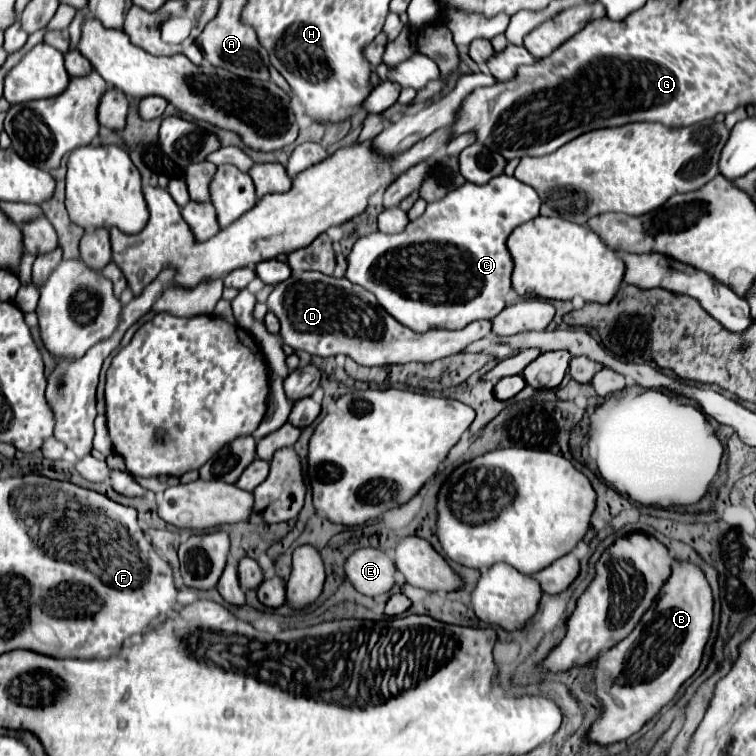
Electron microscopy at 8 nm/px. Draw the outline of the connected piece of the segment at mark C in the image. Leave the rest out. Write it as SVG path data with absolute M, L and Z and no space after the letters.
M498 175L494 177L492 181L488 181L486 185L474 185L474 183L464 183L462 187L454 189L452 193L448 193L446 197L442 197L440 201L434 201L434 203L428 203L426 211L422 217L418 217L416 221L410 221L408 227L398 233L398 235L384 235L380 231L372 233L372 235L366 235L366 237L360 237L354 247L352 247L352 253L348 255L348 271L346 271L346 279L362 285L364 289L368 289L370 293L376 295L378 303L396 319L400 321L402 325L414 329L416 333L424 333L424 331L430 331L430 329L464 329L468 323L476 321L476 319L494 319L504 307L506 307L506 295L510 293L510 275L512 275L512 263L510 263L510 253L506 249L506 237L512 233L514 227L538 217L540 213L540 203L538 203L538 197L536 197L536 191L532 187L528 187L526 183L520 183L518 179L514 177L508 177L508 175Z

